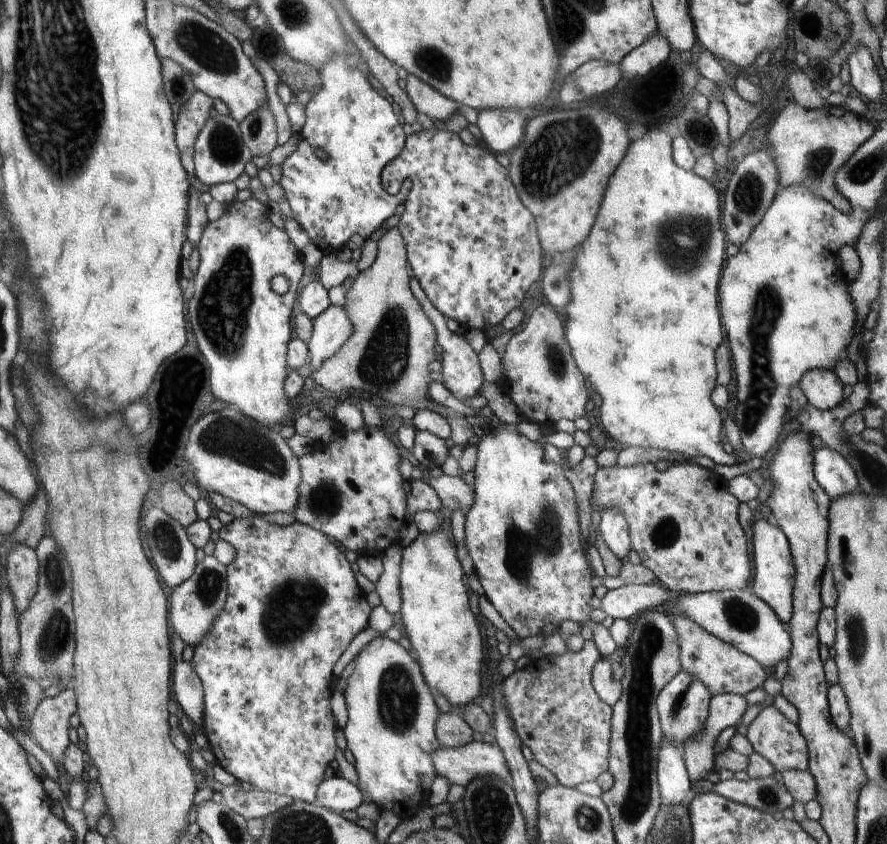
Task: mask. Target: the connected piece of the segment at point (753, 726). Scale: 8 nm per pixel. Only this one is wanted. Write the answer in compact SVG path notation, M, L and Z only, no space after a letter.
M774 706L762 708L747 729L746 738L752 744L754 753L764 756L774 766L774 770L808 770L809 752L806 739L800 734L799 726L792 724L780 710L776 710Z

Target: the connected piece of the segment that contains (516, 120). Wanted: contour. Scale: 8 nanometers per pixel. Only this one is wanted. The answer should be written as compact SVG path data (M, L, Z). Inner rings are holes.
M502 109L479 110L476 125L482 135L480 142L498 154L516 148L527 127L524 111Z

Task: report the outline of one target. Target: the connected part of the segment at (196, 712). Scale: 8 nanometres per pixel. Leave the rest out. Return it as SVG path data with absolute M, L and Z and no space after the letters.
M182 660L175 664L174 692L193 723L203 726L206 718L206 691L193 662Z

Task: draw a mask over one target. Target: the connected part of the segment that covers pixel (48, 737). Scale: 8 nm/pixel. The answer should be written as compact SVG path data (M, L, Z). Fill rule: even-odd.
M74 687L62 690L55 697L46 697L38 706L36 713L31 717L34 739L56 763L66 760L66 750L72 744L70 730L72 730L72 716L78 713L78 695Z

